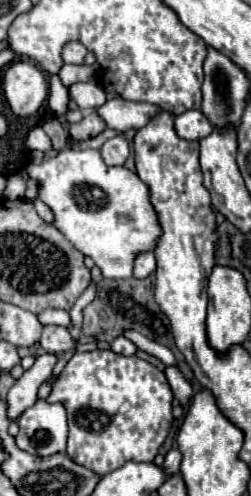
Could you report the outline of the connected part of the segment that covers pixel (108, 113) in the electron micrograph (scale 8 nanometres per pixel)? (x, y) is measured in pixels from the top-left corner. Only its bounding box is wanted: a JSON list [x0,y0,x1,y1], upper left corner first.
[96,97,160,131]

